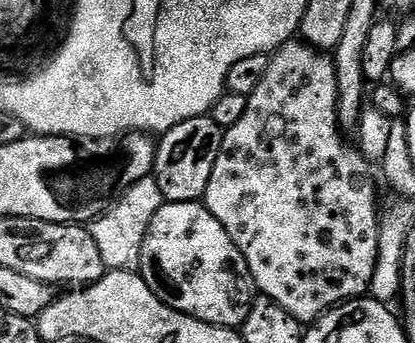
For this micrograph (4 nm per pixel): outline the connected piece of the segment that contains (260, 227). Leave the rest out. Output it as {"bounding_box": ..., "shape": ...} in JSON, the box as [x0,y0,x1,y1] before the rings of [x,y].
{"bounding_box":[201,41,381,325],"shape":[[[292,41],[283,44],[278,51],[271,55],[271,64],[269,69],[265,69],[265,77],[261,77],[261,85],[257,85],[257,89],[253,89],[253,93],[247,96],[247,104],[245,105],[245,113],[241,116],[241,121],[237,121],[237,125],[226,128],[221,141],[221,153],[217,153],[217,165],[213,165],[213,177],[209,177],[209,185],[205,189],[201,200],[203,206],[209,209],[209,213],[213,213],[213,217],[217,217],[217,221],[221,221],[221,225],[225,229],[225,233],[229,233],[229,237],[233,241],[233,245],[237,245],[237,249],[245,257],[245,261],[249,265],[249,273],[253,277],[258,294],[265,299],[272,299],[278,307],[285,309],[285,313],[292,315],[298,323],[310,325],[318,321],[331,308],[339,306],[341,303],[347,303],[351,299],[357,299],[366,296],[370,289],[370,282],[373,281],[374,266],[377,265],[378,257],[378,241],[379,228],[381,222],[381,210],[375,204],[375,183],[371,180],[372,164],[363,159],[363,155],[359,149],[354,146],[352,148],[346,143],[344,132],[339,126],[339,118],[337,117],[337,69],[335,68],[334,58],[328,52],[319,51],[315,47],[302,41]]]}

